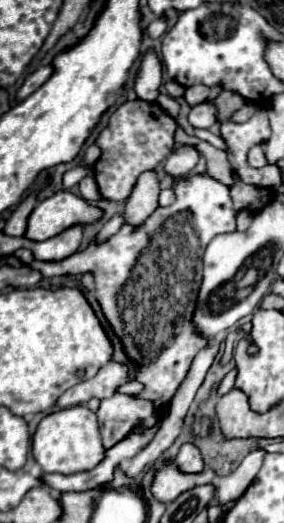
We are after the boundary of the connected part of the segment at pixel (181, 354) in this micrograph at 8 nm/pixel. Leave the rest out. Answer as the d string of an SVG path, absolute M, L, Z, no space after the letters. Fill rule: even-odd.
M207 173L179 179L175 195L177 199L173 205L157 207L137 229L123 225L107 243L91 243L85 251L77 251L63 261L29 263L29 267L37 269L43 277L93 275L95 299L119 337L123 351L139 367L135 379L143 383L143 391L135 397L153 401L159 421L159 415L165 413L169 401L183 383L193 357L209 345L207 337L193 331L193 307L197 305L197 291L201 285L203 251L215 235L231 233L235 229L235 211L229 187ZM171 217L173 223L165 223ZM161 225L167 225L169 229L161 231ZM145 249L155 249L155 253L143 255ZM131 295L135 299L135 309L119 307L131 305Z

